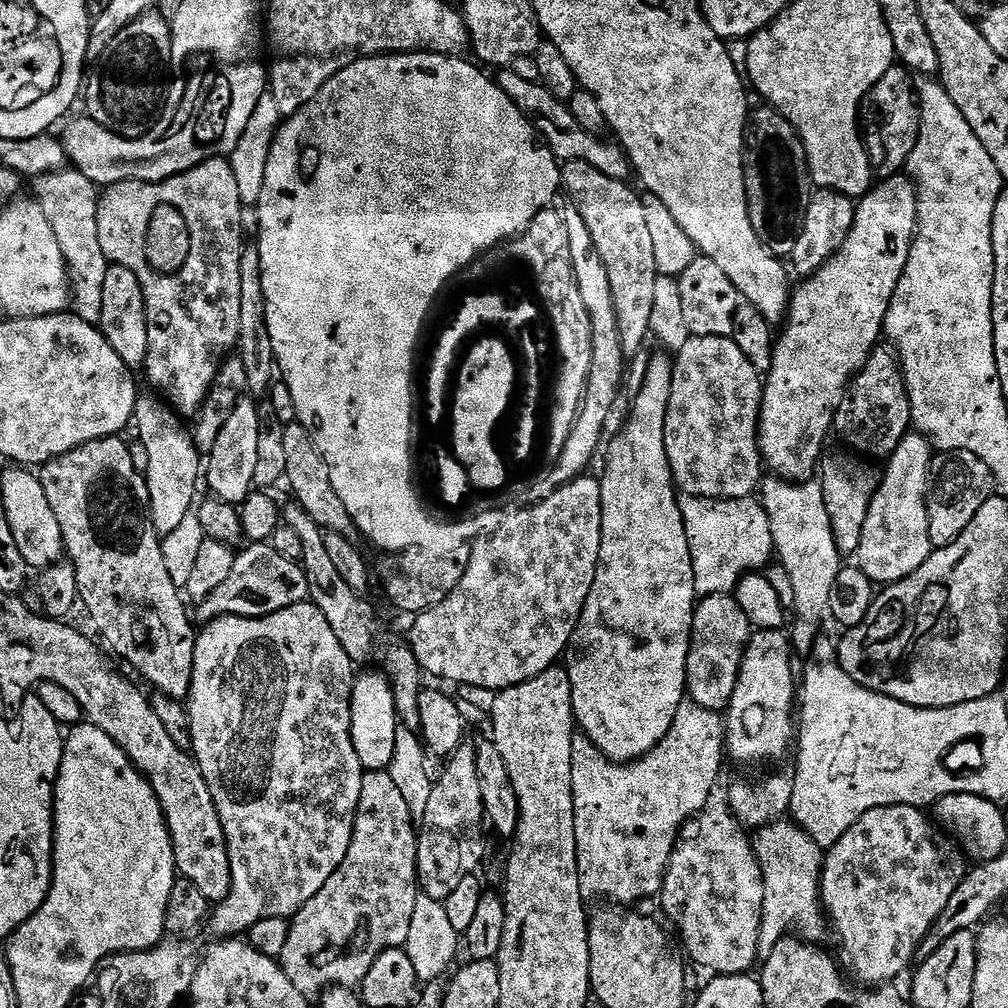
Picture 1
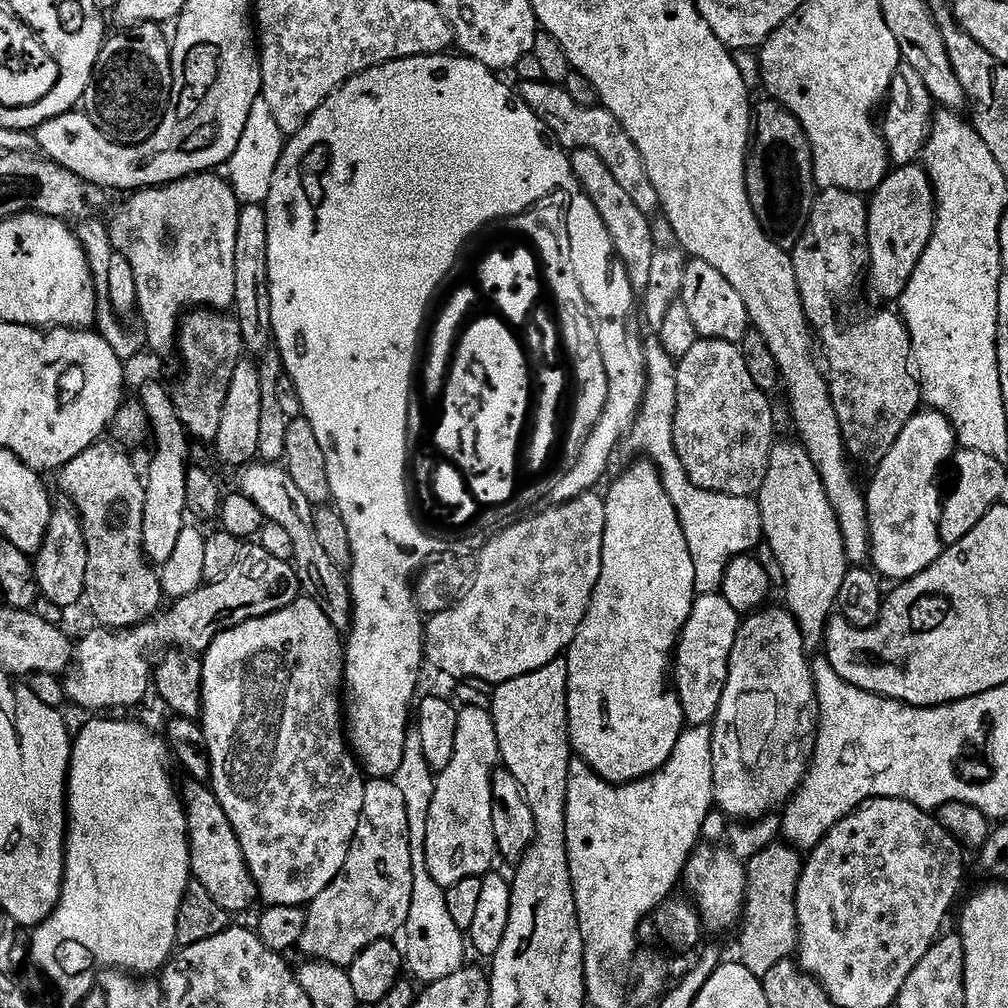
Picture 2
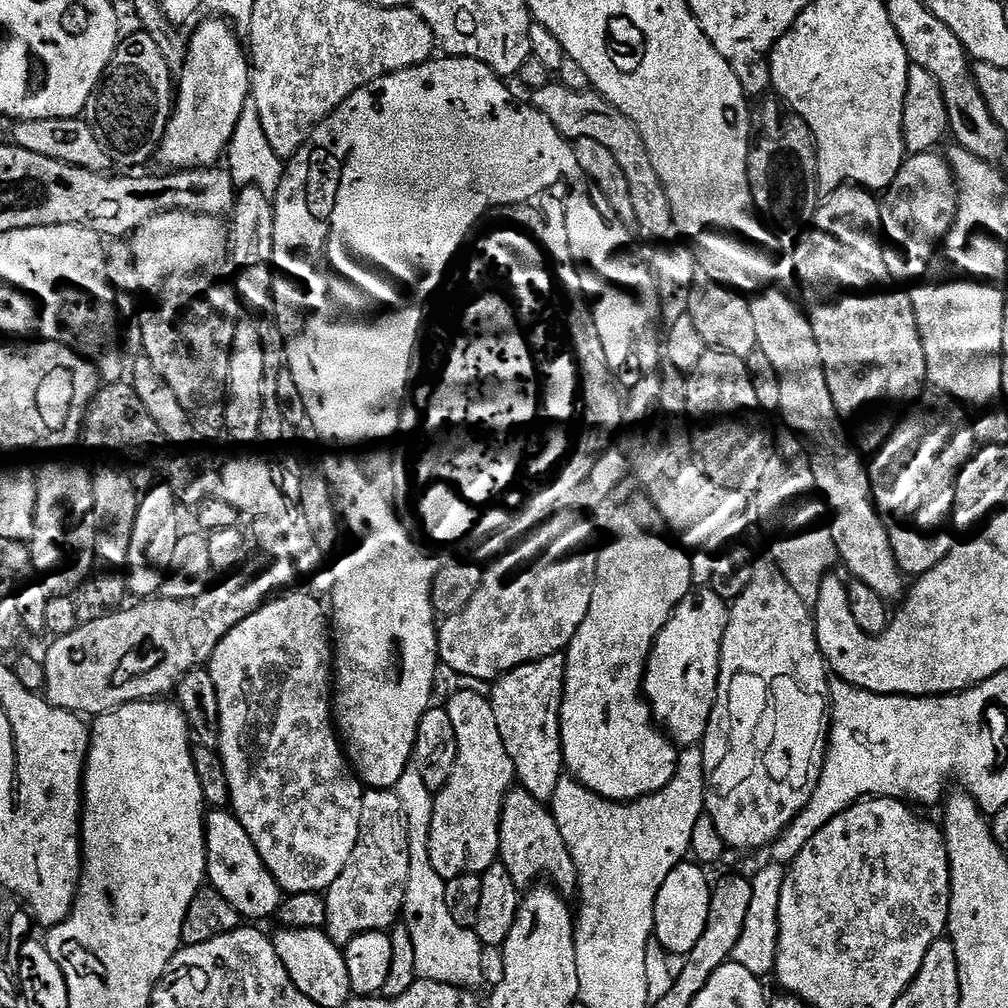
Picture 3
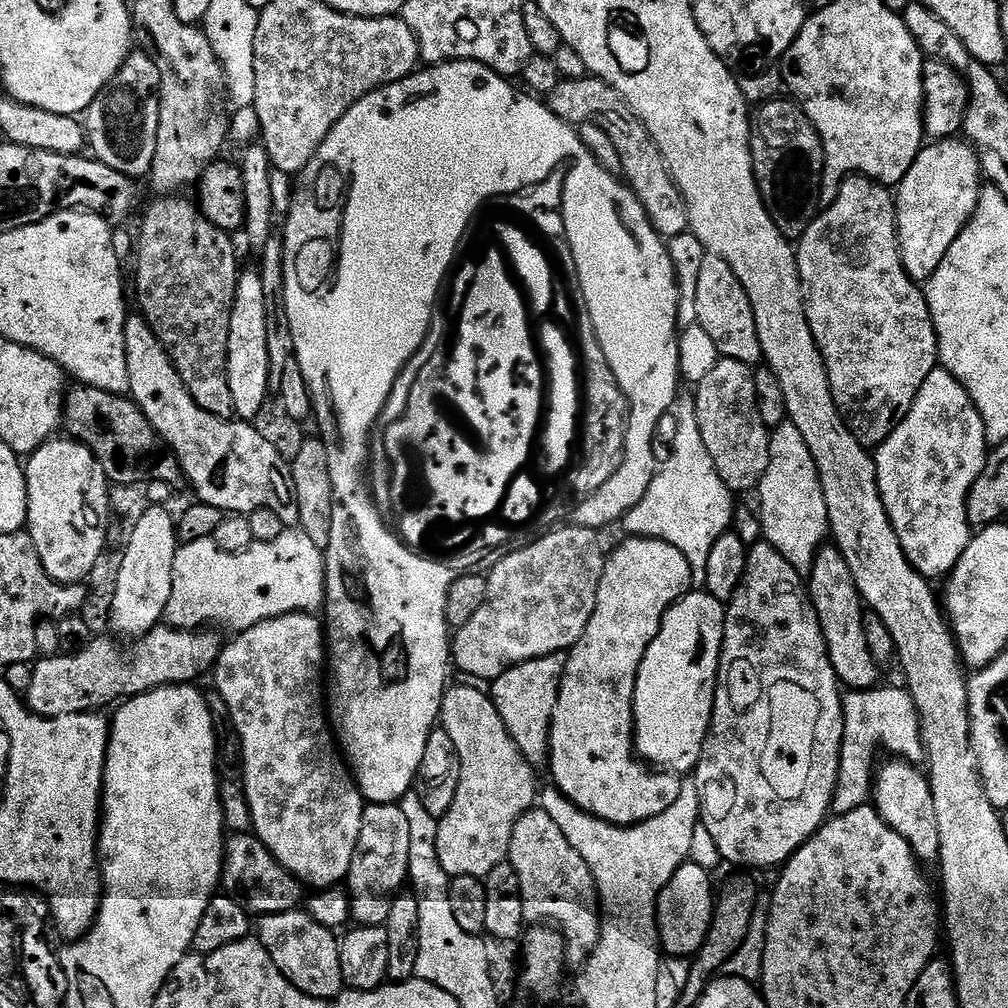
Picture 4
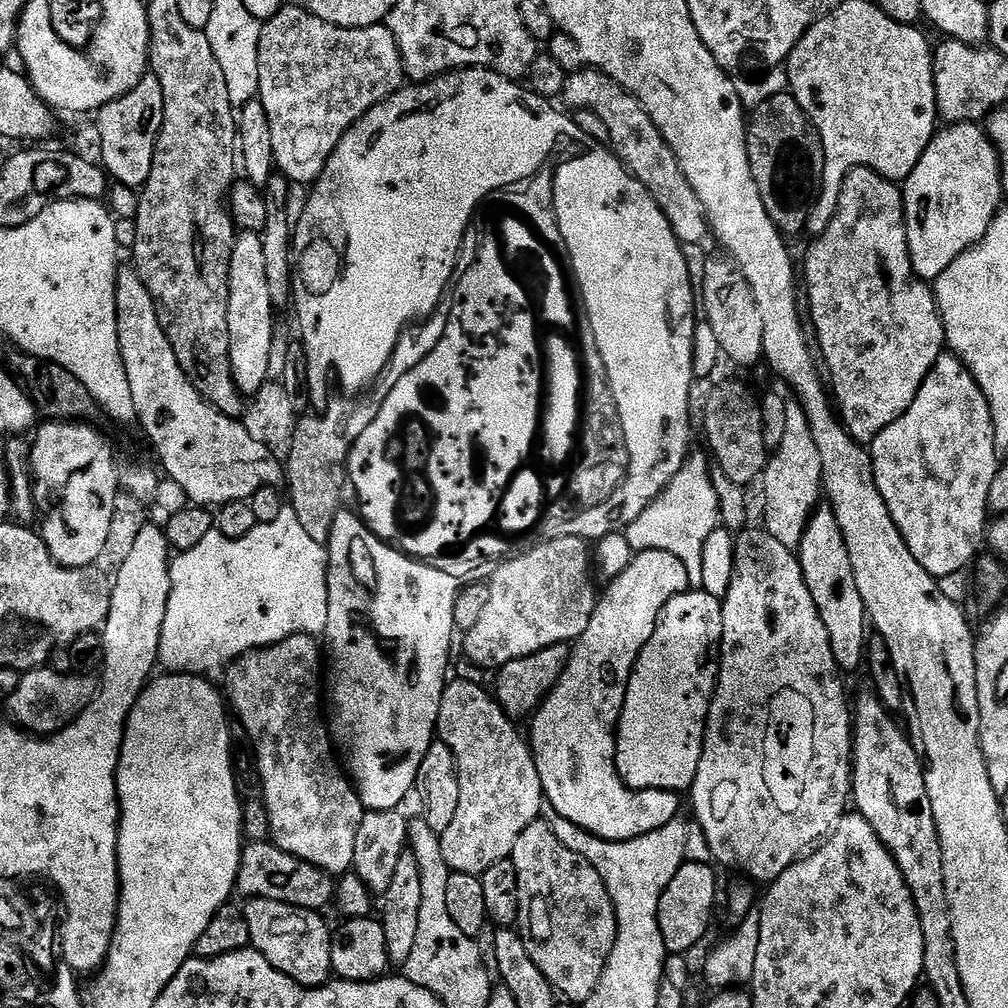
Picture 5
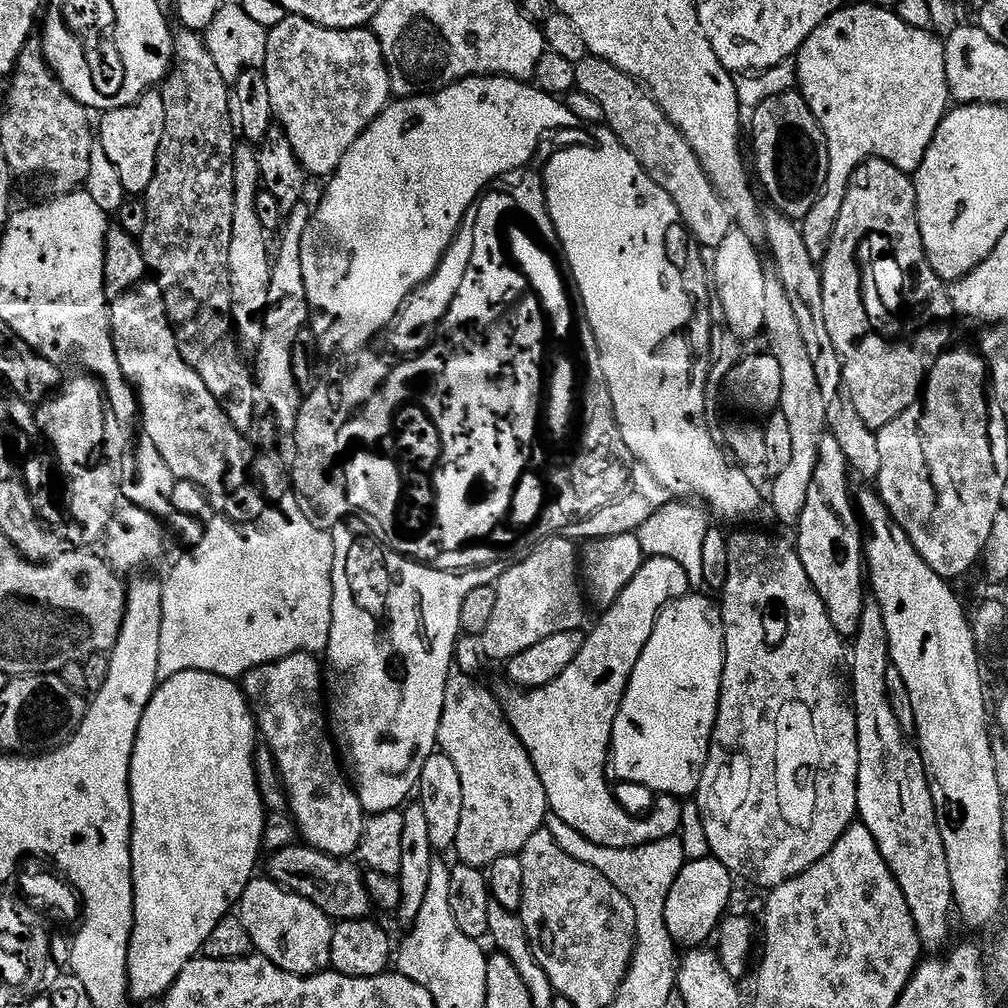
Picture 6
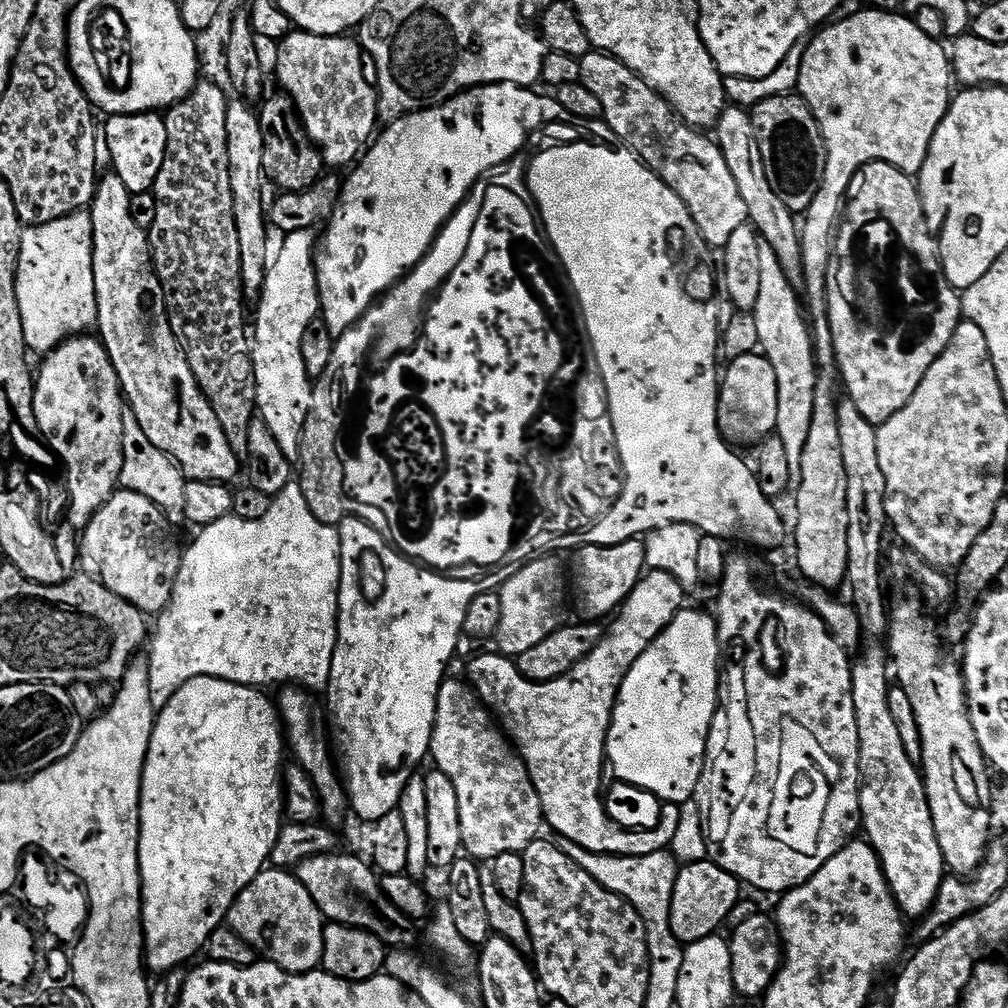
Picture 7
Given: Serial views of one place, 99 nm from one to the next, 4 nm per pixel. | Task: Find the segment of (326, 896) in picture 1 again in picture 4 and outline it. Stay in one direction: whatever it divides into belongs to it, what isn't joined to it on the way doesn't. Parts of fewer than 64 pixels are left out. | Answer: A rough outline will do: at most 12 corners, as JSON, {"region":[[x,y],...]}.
{"region":[[368,804],[346,881],[352,920],[383,926],[408,880],[410,822]]}

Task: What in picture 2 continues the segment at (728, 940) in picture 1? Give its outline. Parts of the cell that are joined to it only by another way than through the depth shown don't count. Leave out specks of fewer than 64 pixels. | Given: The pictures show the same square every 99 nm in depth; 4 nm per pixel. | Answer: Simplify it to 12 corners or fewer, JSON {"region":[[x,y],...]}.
{"region":[[700,846],[682,877],[703,927],[728,932],[747,898],[745,861]]}

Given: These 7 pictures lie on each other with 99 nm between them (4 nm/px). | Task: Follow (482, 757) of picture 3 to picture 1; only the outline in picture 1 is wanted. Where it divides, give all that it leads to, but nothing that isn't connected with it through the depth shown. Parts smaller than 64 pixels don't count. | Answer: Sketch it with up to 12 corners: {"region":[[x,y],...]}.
{"region":[[476,744],[435,777],[416,874],[444,901],[484,860]]}

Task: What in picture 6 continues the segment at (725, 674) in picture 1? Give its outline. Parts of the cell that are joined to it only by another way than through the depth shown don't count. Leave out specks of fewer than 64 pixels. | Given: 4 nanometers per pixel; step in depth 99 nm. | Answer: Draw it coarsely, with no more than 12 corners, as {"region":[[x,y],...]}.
{"region":[[661,611],[614,722],[610,768],[692,798],[716,729],[724,618]]}

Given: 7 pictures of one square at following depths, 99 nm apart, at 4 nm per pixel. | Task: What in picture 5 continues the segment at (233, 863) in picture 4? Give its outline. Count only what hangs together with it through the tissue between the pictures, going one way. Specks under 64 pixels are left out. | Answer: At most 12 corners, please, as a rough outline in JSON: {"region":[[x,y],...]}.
{"region":[[268,840],[244,845],[236,892],[324,910],[333,873]]}

